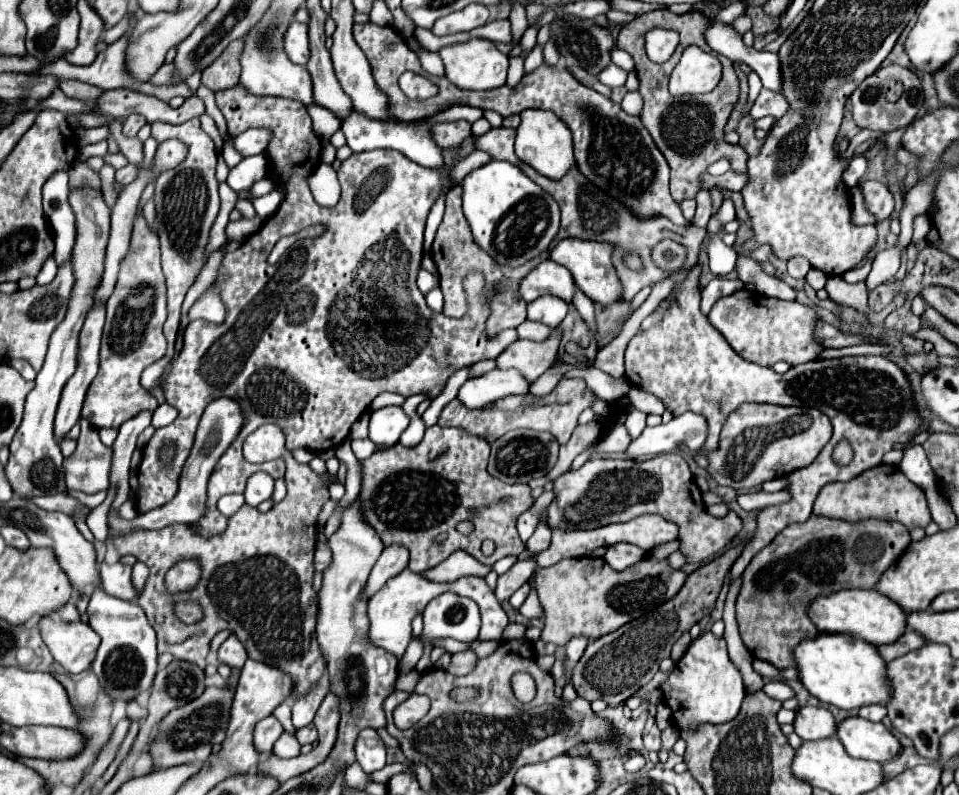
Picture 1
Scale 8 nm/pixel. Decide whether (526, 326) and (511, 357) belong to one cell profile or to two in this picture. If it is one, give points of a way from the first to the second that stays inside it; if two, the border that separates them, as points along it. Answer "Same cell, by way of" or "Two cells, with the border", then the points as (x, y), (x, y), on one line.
Two cells, with the border (518, 338), (528, 339), (529, 341), (536, 342), (547, 341), (549, 337), (552, 337), (552, 329)

